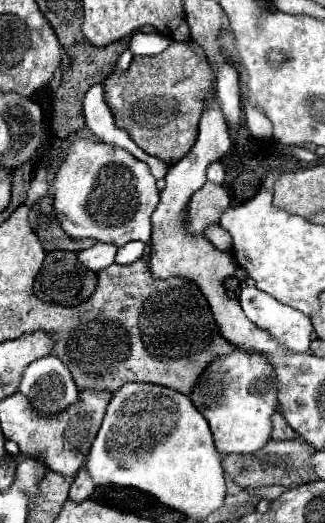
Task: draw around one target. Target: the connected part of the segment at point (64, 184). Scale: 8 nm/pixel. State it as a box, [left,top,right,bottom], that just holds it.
[53,139,159,247]

